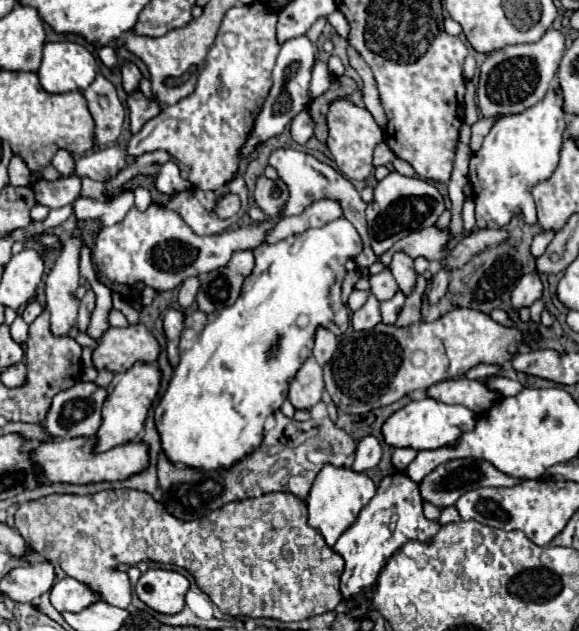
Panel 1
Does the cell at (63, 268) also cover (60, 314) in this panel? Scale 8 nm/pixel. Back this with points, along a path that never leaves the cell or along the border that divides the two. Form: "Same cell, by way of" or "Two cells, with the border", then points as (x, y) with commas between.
Same cell, by way of (62, 291)

